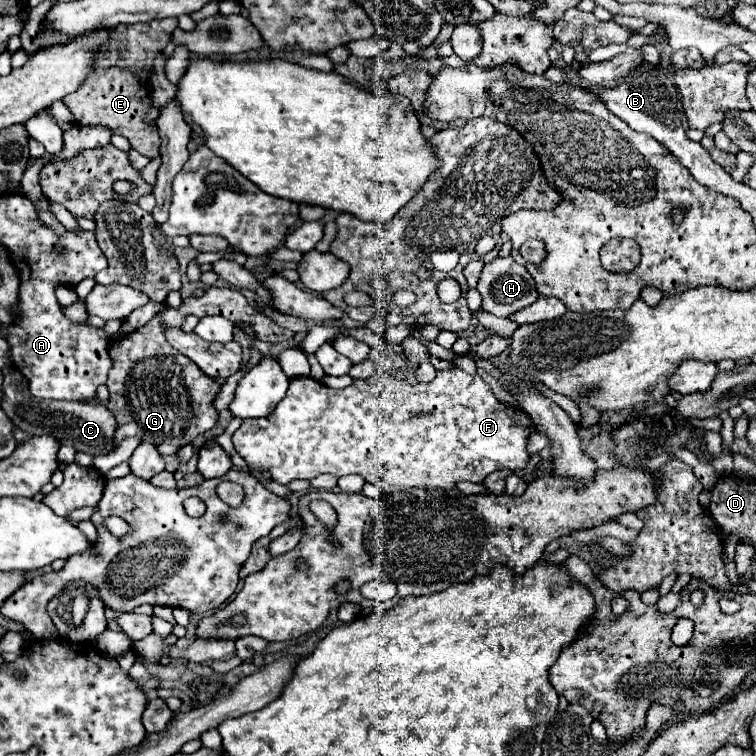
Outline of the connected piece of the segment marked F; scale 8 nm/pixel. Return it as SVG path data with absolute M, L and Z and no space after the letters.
M450 368L450 370L442 370L436 374L436 378L432 382L420 382L416 386L410 386L406 380L396 380L394 376L388 374L374 374L366 380L354 380L352 386L344 388L344 390L332 390L328 386L324 386L318 380L312 378L290 378L290 386L286 396L280 400L276 412L272 416L266 418L256 418L256 420L244 420L242 426L234 432L232 442L236 452L246 460L250 474L258 476L260 472L268 472L270 478L278 484L290 484L296 478L278 478L278 476L320 476L320 474L334 474L336 478L346 476L346 474L358 474L362 476L366 482L372 482L374 486L378 486L382 492L392 494L392 492L400 492L400 490L410 490L410 488L436 488L436 490L454 490L458 486L458 482L462 480L470 480L470 482L478 482L482 484L486 480L488 474L496 472L496 470L522 470L526 468L528 462L528 452L524 452L526 448L526 438L530 434L530 416L515 406L506 406L502 402L498 402L492 389L480 376L470 376L466 372L462 372L460 368Z

